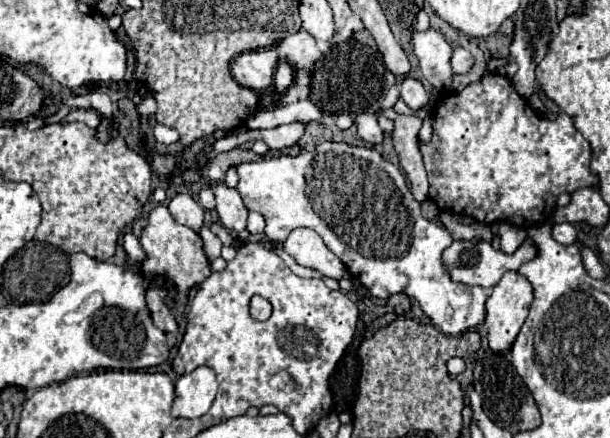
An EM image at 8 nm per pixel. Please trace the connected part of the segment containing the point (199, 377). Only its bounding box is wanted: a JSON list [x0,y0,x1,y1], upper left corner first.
[171,367,217,419]

